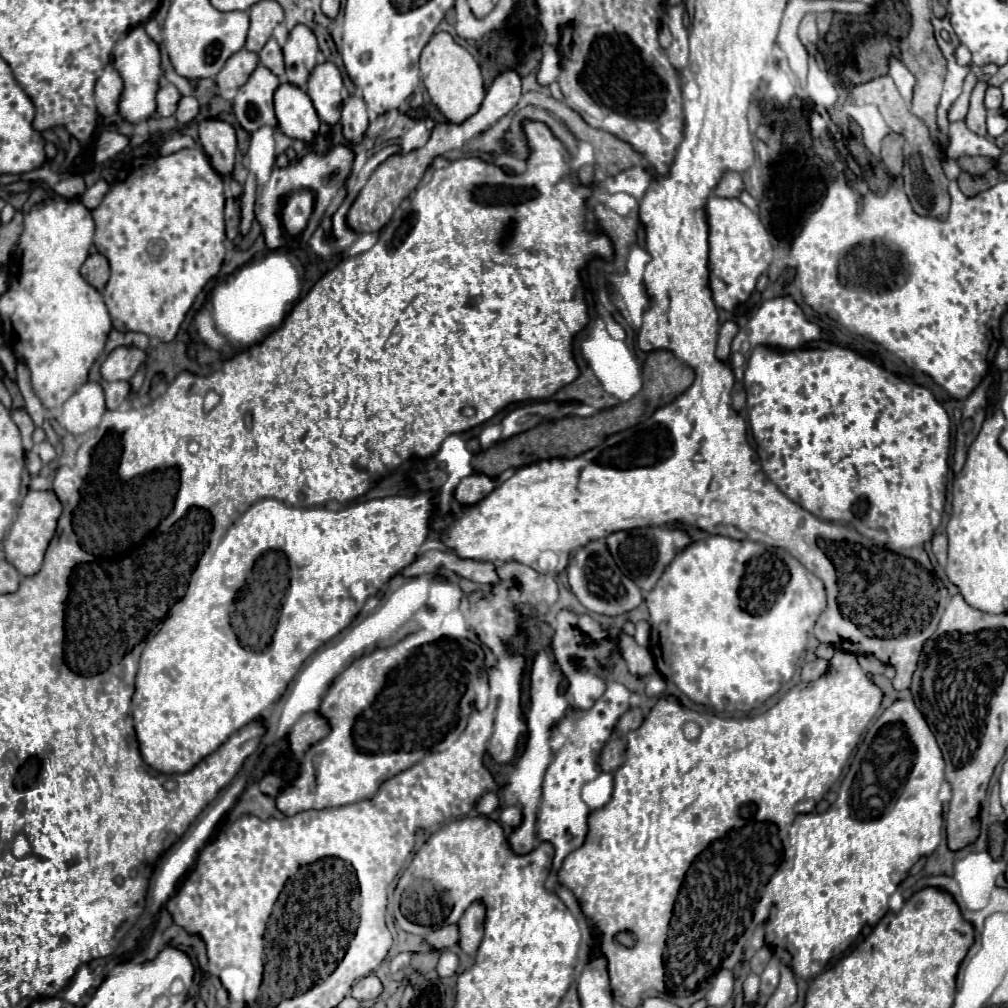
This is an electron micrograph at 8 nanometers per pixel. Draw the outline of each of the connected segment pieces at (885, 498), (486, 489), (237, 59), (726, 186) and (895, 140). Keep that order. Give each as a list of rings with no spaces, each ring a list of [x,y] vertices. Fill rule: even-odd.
[[[839,345],[793,351],[755,347],[743,387],[761,467],[791,501],[823,521],[851,523],[861,535],[893,547],[911,549],[931,541],[945,505],[951,421],[927,387],[911,385]]]
[[[473,473],[465,479],[461,479],[461,483],[455,489],[455,499],[461,505],[475,505],[483,497],[487,497],[495,489],[495,485],[497,485],[495,477],[489,477],[483,473]]]
[[[247,49],[237,51],[233,57],[229,57],[229,61],[225,63],[225,67],[223,67],[223,69],[219,71],[219,75],[215,77],[217,87],[219,87],[219,89],[237,89],[239,85],[243,85],[243,83],[239,83],[239,81],[247,79],[249,73],[255,69],[255,65],[257,65],[257,55],[255,55],[255,53],[251,53],[251,51],[247,51]]]
[[[735,171],[723,173],[721,181],[719,181],[717,187],[713,189],[713,193],[719,195],[719,197],[739,197],[741,191],[743,191],[743,179],[741,179],[741,175],[735,173]]]
[[[891,131],[883,139],[881,161],[887,165],[891,175],[899,175],[901,173],[901,169],[903,169],[903,135]]]

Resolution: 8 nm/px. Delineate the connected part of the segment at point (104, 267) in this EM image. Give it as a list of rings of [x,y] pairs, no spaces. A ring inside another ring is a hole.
[[[93,253],[87,257],[87,261],[81,267],[81,275],[89,285],[93,285],[97,291],[103,291],[107,279],[109,279],[109,263],[101,253]]]

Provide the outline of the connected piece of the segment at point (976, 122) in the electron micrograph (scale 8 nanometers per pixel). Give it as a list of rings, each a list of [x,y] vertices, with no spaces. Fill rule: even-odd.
[[[975,87],[971,93],[971,105],[969,105],[969,113],[965,117],[965,123],[977,135],[985,135],[985,117],[987,117],[987,111],[983,105],[983,87]],[[975,91],[981,91],[981,95],[975,95]]]

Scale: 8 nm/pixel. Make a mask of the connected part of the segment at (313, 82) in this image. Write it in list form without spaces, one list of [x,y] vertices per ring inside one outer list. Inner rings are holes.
[[[317,63],[307,81],[307,95],[311,97],[317,115],[327,125],[335,125],[341,119],[341,103],[343,103],[343,79],[339,69],[331,63]]]

